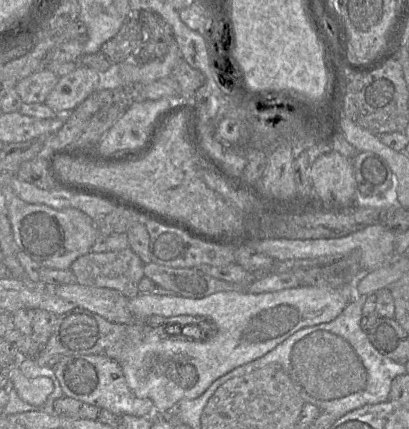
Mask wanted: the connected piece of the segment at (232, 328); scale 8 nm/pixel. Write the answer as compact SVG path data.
M299 286L276 292L252 294L247 291L221 291L201 299L182 296L138 294L129 299L128 309L133 322L147 322L154 315L172 317L192 315L205 317L213 323L214 334L203 340L143 341L141 344L172 347L171 359L180 359L179 375L185 365L192 365L196 378L189 375L189 384L184 380L185 399L196 399L219 377L233 369L264 356L296 331L310 326L331 322L348 305L340 289L330 287Z

